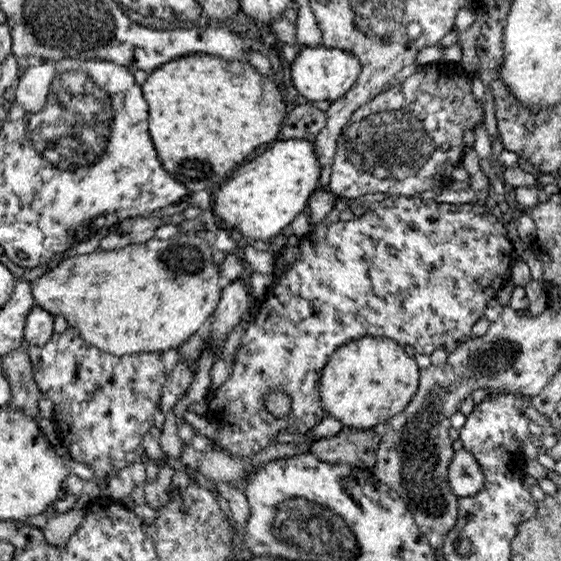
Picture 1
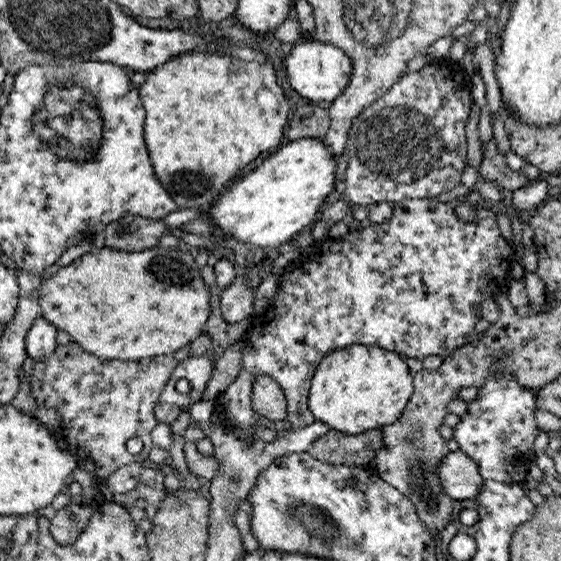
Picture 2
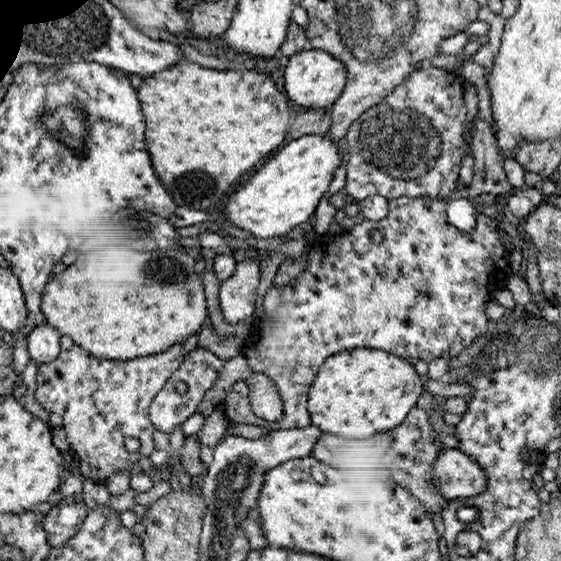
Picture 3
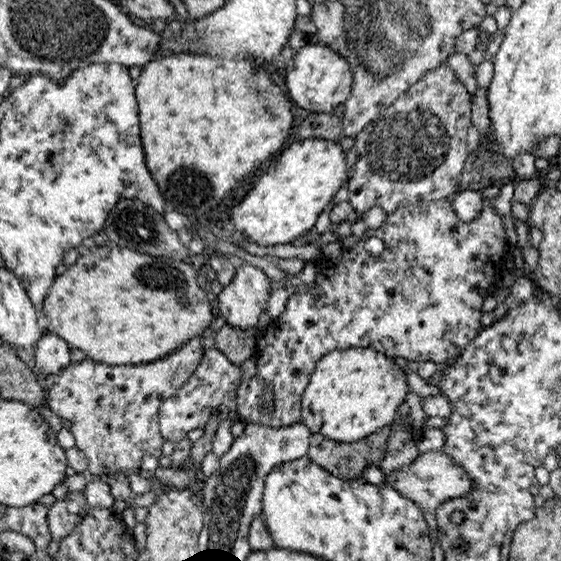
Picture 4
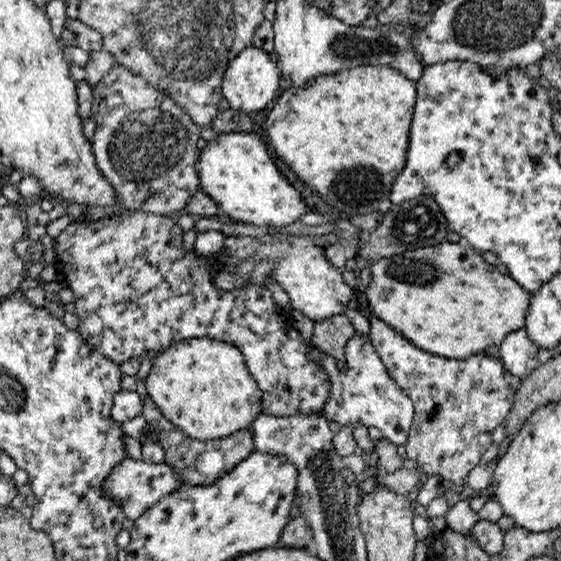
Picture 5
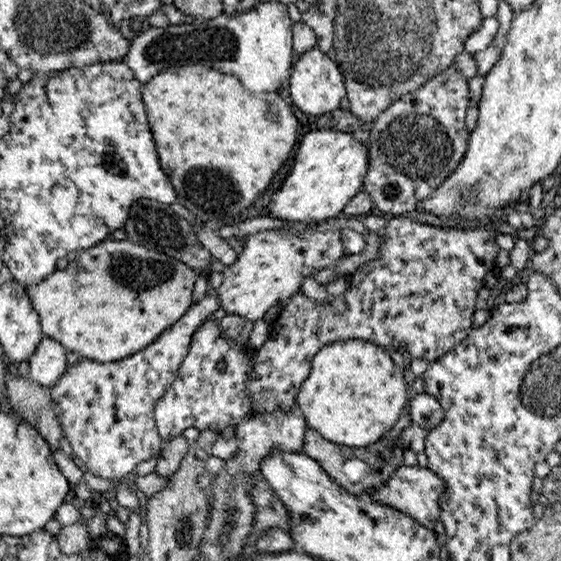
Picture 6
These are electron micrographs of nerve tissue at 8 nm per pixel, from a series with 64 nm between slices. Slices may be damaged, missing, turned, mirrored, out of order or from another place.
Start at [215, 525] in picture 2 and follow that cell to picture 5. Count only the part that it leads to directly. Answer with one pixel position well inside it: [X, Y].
[329, 496]

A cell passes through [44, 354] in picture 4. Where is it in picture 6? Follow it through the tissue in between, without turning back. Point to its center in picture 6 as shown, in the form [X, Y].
[51, 363]

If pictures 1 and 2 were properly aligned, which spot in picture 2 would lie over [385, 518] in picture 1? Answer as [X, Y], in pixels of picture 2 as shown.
[386, 515]

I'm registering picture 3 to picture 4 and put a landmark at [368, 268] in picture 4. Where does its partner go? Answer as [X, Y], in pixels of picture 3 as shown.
[372, 260]

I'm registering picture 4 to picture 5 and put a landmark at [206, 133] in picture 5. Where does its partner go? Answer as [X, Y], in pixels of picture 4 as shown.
[355, 138]

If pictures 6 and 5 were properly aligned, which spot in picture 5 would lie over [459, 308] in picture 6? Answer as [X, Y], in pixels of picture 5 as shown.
[93, 310]

